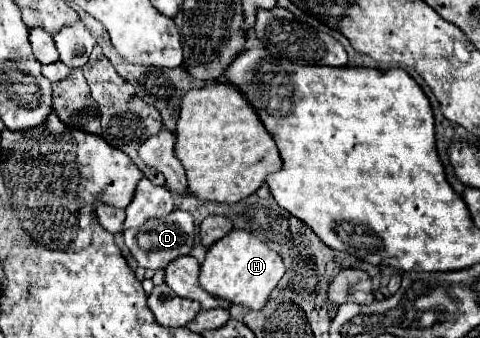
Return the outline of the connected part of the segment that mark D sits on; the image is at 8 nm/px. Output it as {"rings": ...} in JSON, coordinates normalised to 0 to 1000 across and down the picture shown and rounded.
{"rings":[[[356,624],[344,642],[327,642],[327,648],[310,648],[298,672],[285,678],[269,678],[269,707],[260,707],[273,754],[281,760],[281,772],[290,778],[290,790],[298,796],[344,796],[356,772],[394,754],[410,719],[410,678],[406,678],[406,654],[398,642],[398,630],[390,624]]]}

